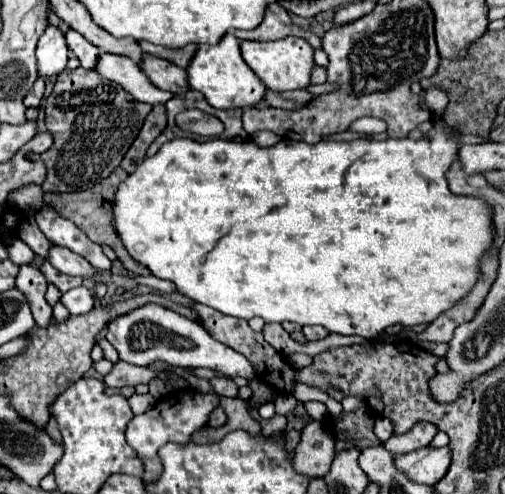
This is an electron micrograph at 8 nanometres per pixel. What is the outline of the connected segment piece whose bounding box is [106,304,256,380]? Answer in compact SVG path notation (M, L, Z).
M146 304L126 316L120 316L108 324L108 342L118 350L120 360L134 366L150 366L156 360L174 360L172 364L184 366L182 360L198 360L198 368L212 368L230 378L242 376L246 380L256 378L252 364L222 342L214 340L198 322L192 322L158 304Z

